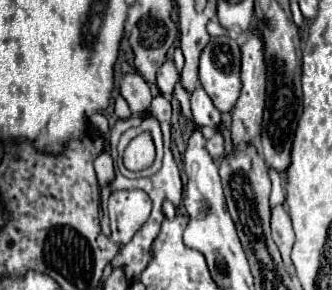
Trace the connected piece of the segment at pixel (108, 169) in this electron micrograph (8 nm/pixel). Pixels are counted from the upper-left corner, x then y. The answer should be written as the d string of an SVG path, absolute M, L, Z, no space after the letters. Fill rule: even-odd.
M102 152L100 158L94 160L94 170L98 174L100 186L108 186L114 180L114 166L112 166L112 158L108 152Z

